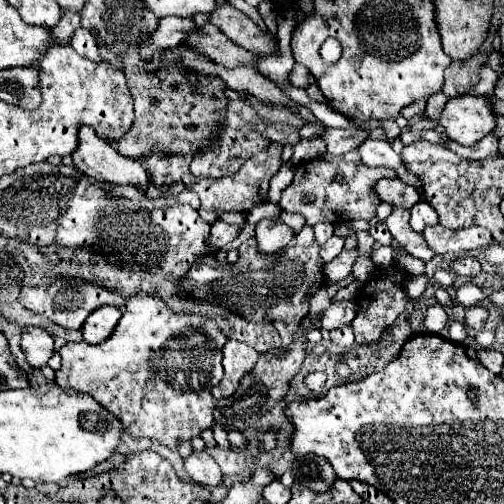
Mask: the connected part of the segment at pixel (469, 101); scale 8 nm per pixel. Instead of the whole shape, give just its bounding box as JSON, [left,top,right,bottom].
[439,95,497,147]

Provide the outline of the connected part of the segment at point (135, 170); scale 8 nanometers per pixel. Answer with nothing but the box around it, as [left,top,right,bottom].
[73,125,149,193]

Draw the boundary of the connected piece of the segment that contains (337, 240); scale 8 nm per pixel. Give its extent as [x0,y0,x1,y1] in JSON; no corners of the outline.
[321,235,345,263]

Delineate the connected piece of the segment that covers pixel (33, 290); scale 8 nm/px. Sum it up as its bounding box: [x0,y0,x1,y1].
[17,275,125,329]

